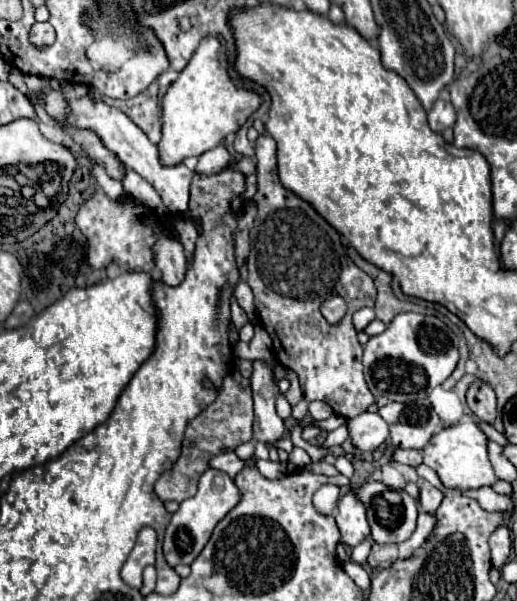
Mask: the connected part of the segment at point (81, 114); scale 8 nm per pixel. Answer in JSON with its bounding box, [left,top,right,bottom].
[70,96,194,214]

